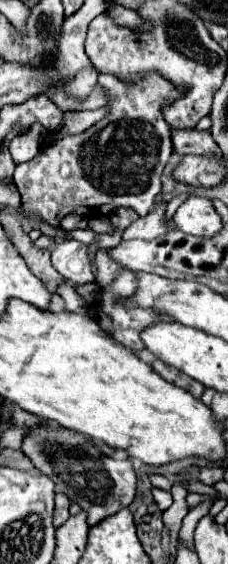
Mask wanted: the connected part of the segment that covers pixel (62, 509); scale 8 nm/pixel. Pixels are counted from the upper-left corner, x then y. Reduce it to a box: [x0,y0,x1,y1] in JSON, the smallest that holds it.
[53,494,71,528]

